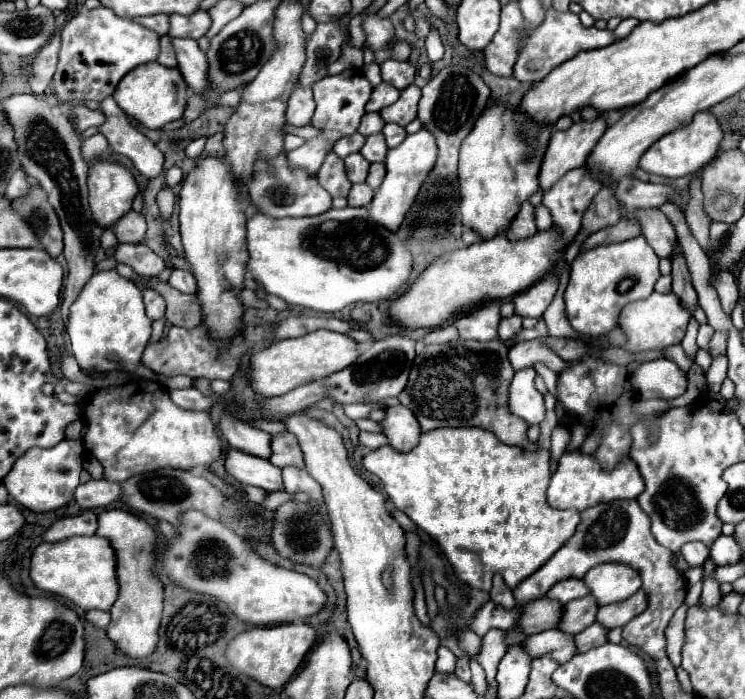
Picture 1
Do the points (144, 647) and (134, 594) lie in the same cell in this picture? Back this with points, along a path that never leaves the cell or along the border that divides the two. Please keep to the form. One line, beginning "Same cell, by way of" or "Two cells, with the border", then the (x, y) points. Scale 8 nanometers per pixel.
Same cell, by way of (146, 626)

